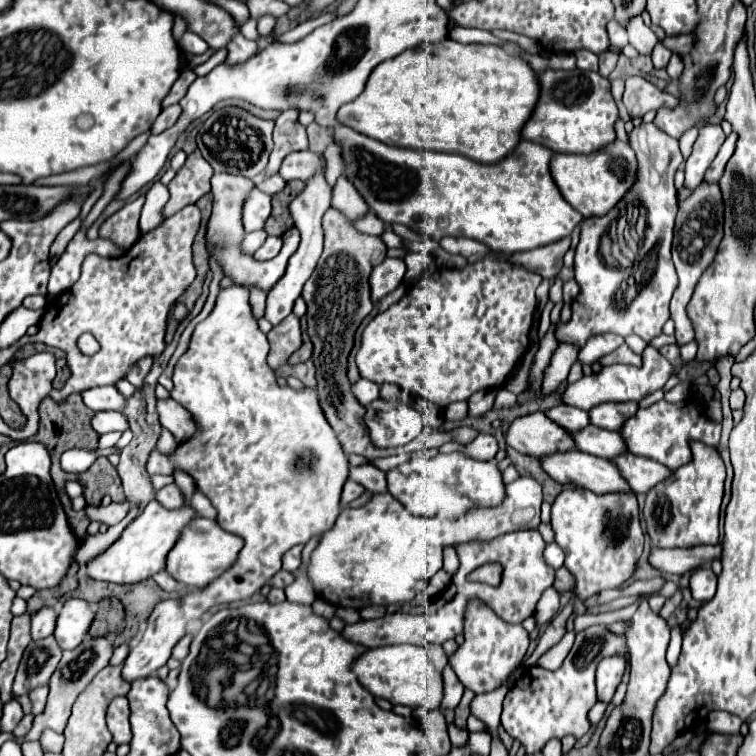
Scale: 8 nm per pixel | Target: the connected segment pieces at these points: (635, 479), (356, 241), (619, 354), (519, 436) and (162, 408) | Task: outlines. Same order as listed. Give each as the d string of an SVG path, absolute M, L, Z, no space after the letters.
M626 453L614 461L618 463L618 467L622 467L622 475L626 475L626 481L630 483L634 493L648 493L652 487L672 477L672 471L654 459Z
M332 207L324 215L322 221L324 227L324 253L314 269L314 275L306 281L306 287L302 291L302 297L308 305L308 337L314 343L314 367L316 367L316 381L318 381L318 399L322 413L330 427L334 429L338 441L342 443L346 453L358 453L364 455L368 461L374 457L386 455L384 451L376 451L372 445L364 415L366 407L354 397L352 385L348 381L348 357L354 347L354 335L360 327L362 319L374 309L372 297L370 297L370 273L374 265L382 263L386 259L386 245L380 237L366 235L356 231L348 219Z
M626 343L622 345L622 347L618 347L614 353L610 353L610 355L606 355L606 357L602 357L600 359L600 363L602 365L614 365L614 363L624 363L624 365L638 365L638 363L642 363L642 357L640 355L636 355Z
M530 413L516 419L508 429L506 443L512 449L532 457L550 457L554 453L576 449L572 433L544 413Z
M174 399L158 401L158 413L160 413L160 423L174 435L178 443L182 443L182 439L190 439L190 435L198 431L192 415L178 403L174 403Z

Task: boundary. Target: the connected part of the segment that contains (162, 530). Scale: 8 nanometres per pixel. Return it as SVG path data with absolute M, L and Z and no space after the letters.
M150 501L148 507L124 529L122 537L110 547L110 551L104 551L94 559L94 563L86 565L86 575L108 583L140 583L150 579L166 567L166 557L174 549L174 543L178 543L184 527L188 527L196 517L198 513L190 505L166 509L158 501Z

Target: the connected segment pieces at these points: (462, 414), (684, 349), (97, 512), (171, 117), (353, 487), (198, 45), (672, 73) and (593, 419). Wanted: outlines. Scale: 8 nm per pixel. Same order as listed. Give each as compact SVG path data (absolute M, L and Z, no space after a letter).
M467 401L452 403L452 405L448 405L446 411L444 411L444 419L446 419L446 421L460 421L467 416L467 413Z
M690 341L688 345L682 345L680 347L680 367L684 367L686 363L690 363L694 357L696 357L696 343L694 341Z
M124 501L124 503L110 503L108 507L86 507L86 515L94 521L94 519L98 519L98 521L102 521L102 523L106 523L106 525L116 525L116 523L120 523L126 515L128 515L128 511L130 511L130 503L128 501Z
M170 105L170 107L162 109L162 113L160 113L160 115L158 115L158 119L154 121L154 125L152 125L150 133L152 133L152 135L156 135L156 133L160 133L160 131L164 131L164 129L172 127L172 125L176 123L176 119L178 119L178 115L180 115L180 113L182 113L180 105Z
M346 481L344 483L344 491L342 491L342 505L346 507L348 503L352 503L354 499L358 499L366 489L354 481Z
M182 35L180 43L182 43L182 49L192 55L202 55L208 49L208 43L198 35Z
M673 53L670 61L666 67L666 71L670 78L679 79L684 69L684 64L678 54Z
M602 403L590 409L590 423L608 431L620 431L622 427L618 427L618 415L628 419L636 411L638 411L638 403Z

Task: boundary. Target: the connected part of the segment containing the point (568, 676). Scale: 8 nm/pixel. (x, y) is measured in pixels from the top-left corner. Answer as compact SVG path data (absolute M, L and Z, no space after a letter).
M592 625L576 633L574 647L564 659L562 667L556 671L546 671L540 665L522 671L522 677L508 691L502 711L502 727L512 739L518 739L526 749L526 755L542 751L550 739L562 739L564 735L574 735L580 739L588 733L590 723L586 719L590 707L598 701L594 687L596 665L604 657L624 657L630 659L626 637L612 633L606 625Z

